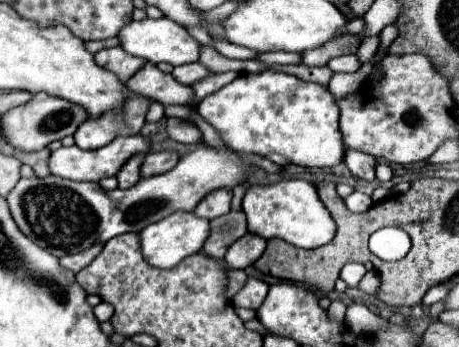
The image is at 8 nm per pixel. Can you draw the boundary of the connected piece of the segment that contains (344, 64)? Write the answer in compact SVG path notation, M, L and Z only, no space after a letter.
M341 55L341 57L333 57L333 61L329 61L329 67L335 73L351 73L359 69L359 63L355 55Z

